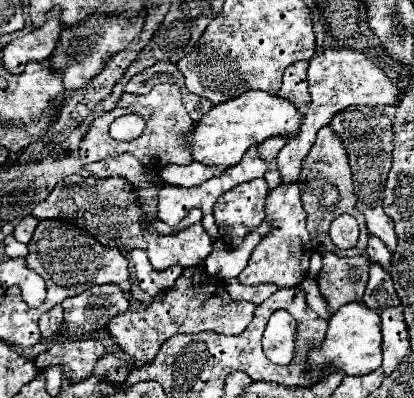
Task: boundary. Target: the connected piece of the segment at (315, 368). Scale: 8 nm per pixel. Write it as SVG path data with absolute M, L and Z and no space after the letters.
M347 303L329 319L329 329L323 345L309 353L311 375L315 377L325 365L333 365L345 375L367 375L381 367L381 343L383 337L379 315L365 303Z

